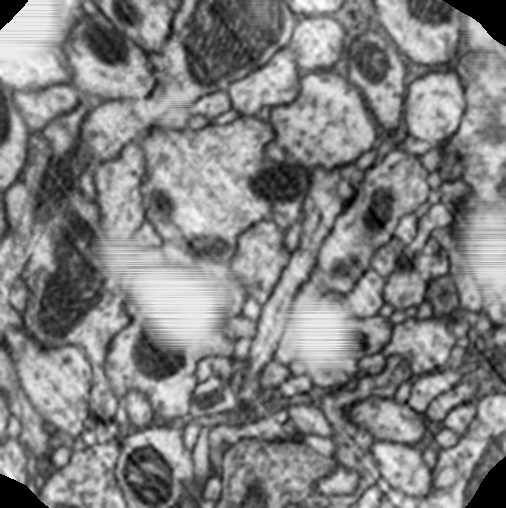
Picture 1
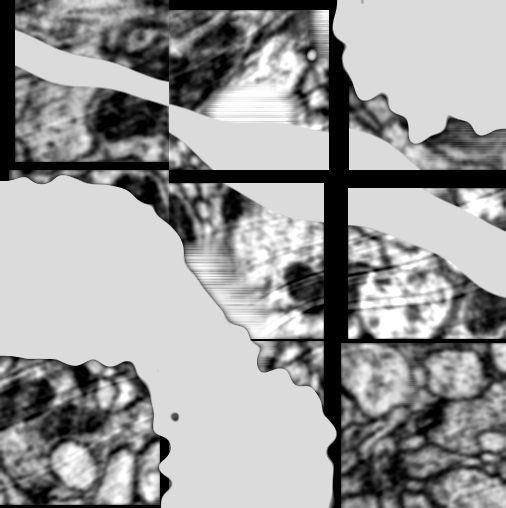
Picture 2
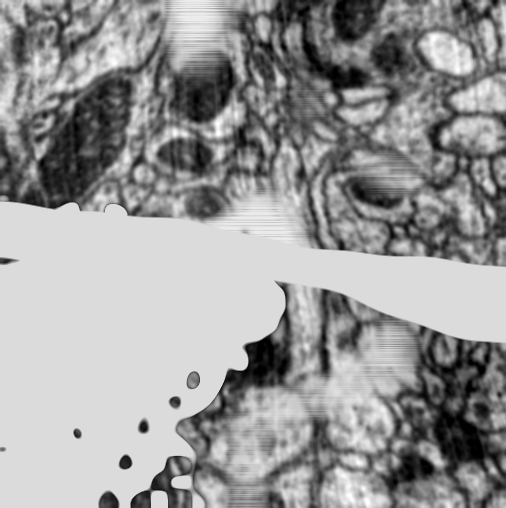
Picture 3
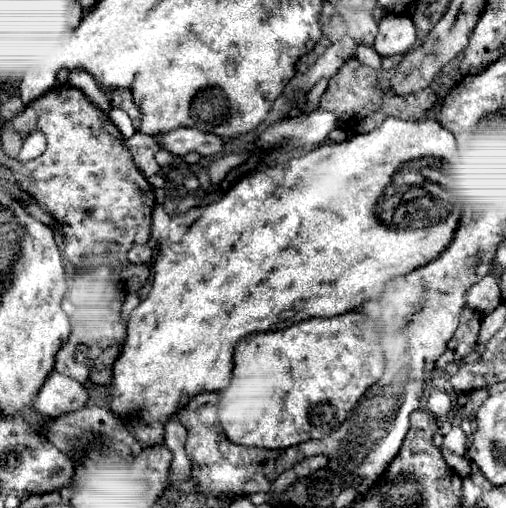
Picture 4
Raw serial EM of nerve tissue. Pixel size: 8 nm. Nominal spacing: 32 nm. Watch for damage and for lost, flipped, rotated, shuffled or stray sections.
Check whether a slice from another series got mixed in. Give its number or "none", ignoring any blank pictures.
4

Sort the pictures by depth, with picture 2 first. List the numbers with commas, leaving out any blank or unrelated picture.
2, 3, 1

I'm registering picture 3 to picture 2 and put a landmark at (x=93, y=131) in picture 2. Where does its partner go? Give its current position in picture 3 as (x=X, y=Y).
(x=125, y=70)

